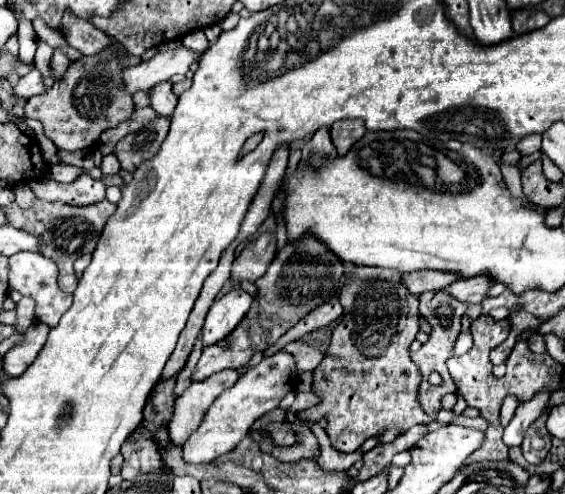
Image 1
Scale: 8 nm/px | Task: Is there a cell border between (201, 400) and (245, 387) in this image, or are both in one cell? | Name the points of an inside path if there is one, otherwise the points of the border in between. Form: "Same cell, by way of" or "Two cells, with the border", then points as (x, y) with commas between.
Two cells, with the border (198, 428), (204, 421), (205, 413), (212, 406), (214, 400), (217, 400), (220, 394), (223, 394), (228, 388), (234, 386), (241, 376)

